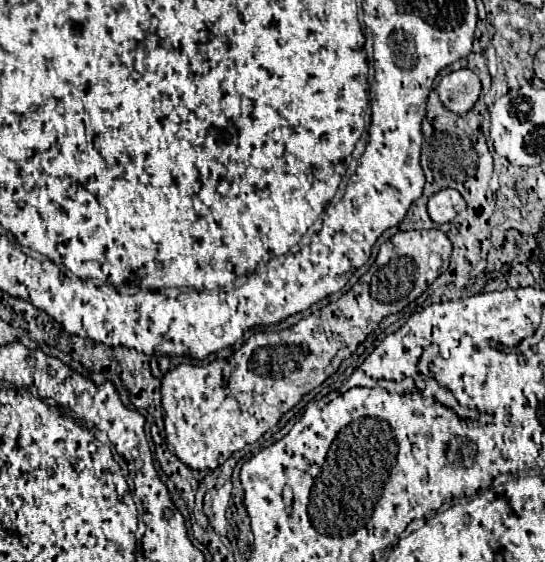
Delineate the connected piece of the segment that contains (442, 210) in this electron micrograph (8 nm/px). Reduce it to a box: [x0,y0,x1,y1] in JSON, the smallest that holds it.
[429,188,465,224]

